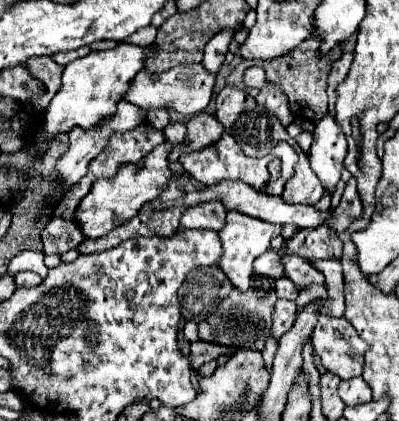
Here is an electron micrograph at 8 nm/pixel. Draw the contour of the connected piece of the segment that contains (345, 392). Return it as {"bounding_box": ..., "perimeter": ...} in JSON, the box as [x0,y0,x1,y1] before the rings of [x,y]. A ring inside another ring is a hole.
{"bounding_box":[339,377,371,405],"perimeter":[[[353,377],[339,383],[339,395],[345,405],[359,405],[371,401],[371,387],[367,385],[367,381],[363,381],[363,377]]]}

